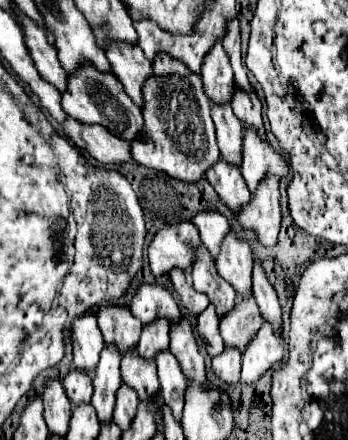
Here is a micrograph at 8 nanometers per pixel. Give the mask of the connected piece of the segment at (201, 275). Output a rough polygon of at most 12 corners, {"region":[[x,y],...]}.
{"region":[[204,248],[192,268],[194,290],[208,296],[224,318],[236,292],[214,274]]}

